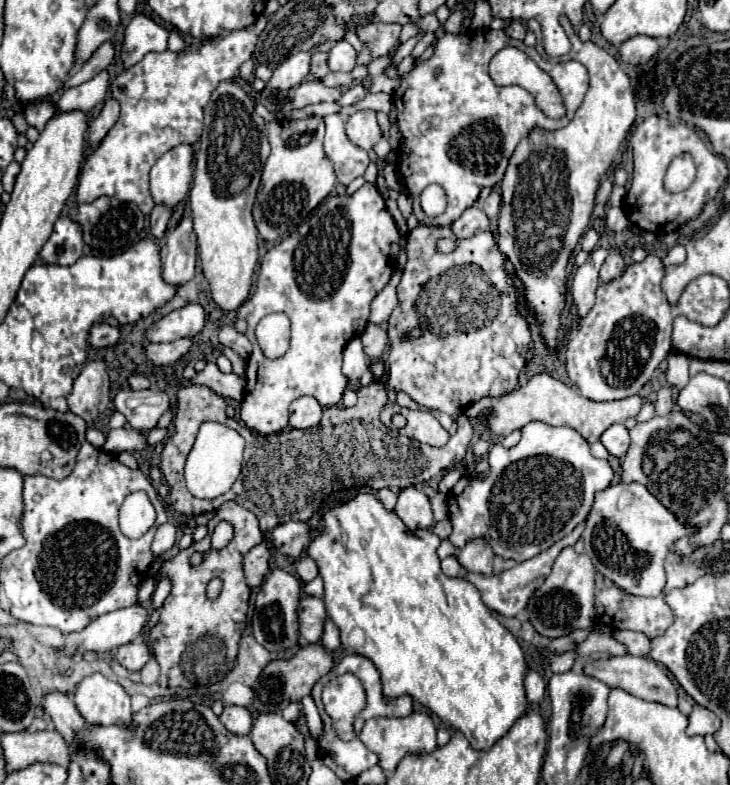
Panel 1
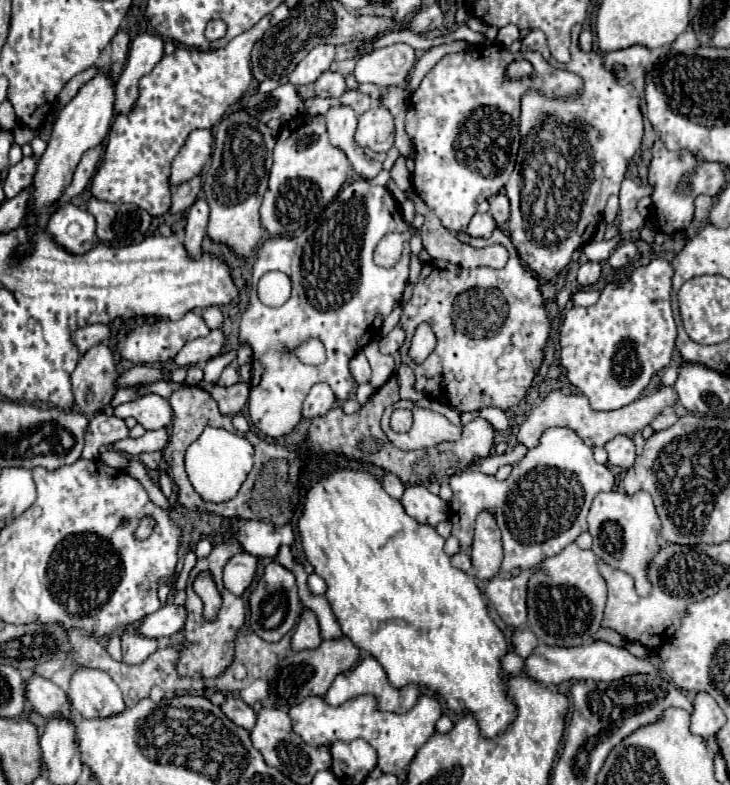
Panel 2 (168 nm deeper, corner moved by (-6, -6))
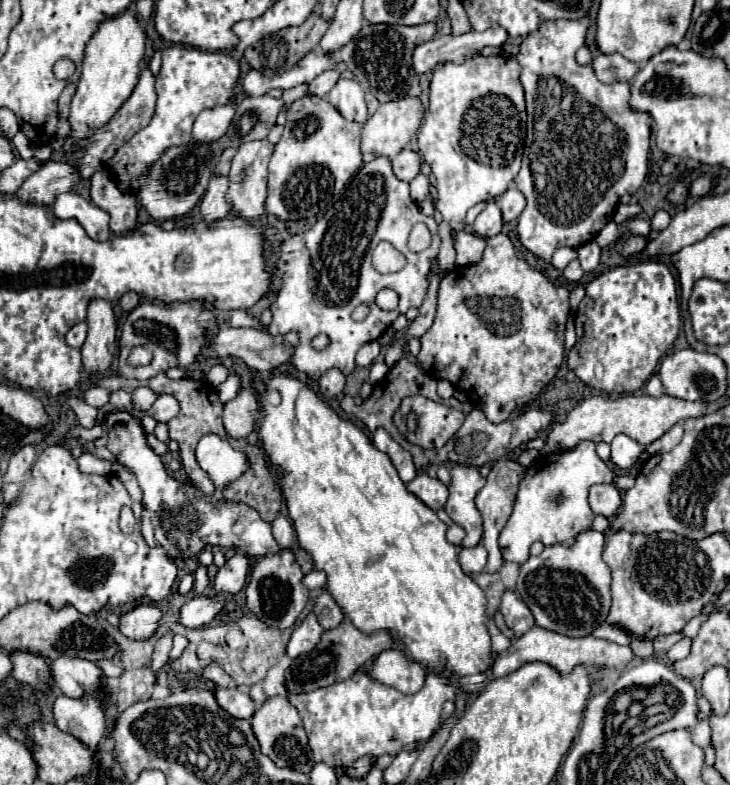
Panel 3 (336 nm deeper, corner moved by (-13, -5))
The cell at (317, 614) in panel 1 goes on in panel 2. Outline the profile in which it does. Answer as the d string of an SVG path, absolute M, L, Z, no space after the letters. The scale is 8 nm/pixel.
M304 610L302 616L300 616L300 622L298 622L298 626L292 634L290 648L300 652L300 650L306 650L306 648L316 648L320 642L322 642L322 636L320 636L318 620L316 620L314 612Z

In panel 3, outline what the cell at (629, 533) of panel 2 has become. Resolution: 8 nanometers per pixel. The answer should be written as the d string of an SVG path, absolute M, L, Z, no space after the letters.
M593 485L589 491L591 509L607 519L613 519L621 511L621 501L621 493L615 485Z

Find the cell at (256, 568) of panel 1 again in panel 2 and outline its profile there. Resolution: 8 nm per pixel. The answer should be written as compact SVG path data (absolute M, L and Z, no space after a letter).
M238 552L234 554L226 566L224 566L224 586L228 592L242 596L242 592L250 586L254 574L256 574L256 564L258 558L246 554L246 552Z

